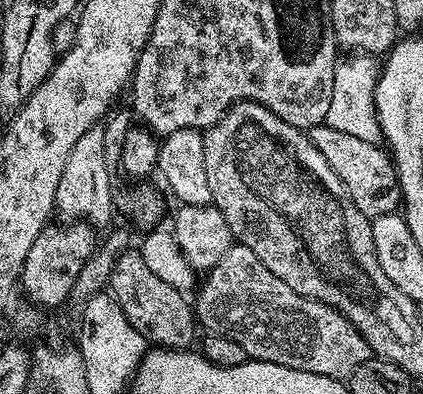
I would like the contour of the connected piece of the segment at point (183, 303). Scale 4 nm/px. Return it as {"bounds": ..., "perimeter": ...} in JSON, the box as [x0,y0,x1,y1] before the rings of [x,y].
{"bounds":[108,251,196,349],"perimeter":[[[127,251],[120,254],[110,276],[108,289],[120,303],[124,315],[128,315],[132,327],[136,327],[136,331],[140,331],[140,335],[144,335],[151,346],[163,349],[185,349],[193,346],[196,314],[187,294],[164,283],[164,279],[159,279],[157,275],[152,275],[141,252]]]}

